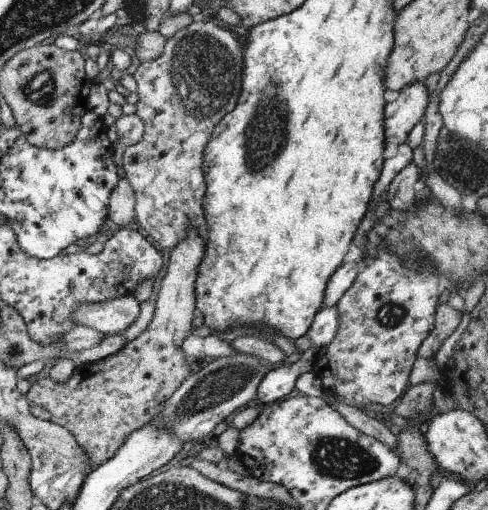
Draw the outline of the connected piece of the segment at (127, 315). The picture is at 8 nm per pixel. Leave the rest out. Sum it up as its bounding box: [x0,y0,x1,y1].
[72,296,139,335]

